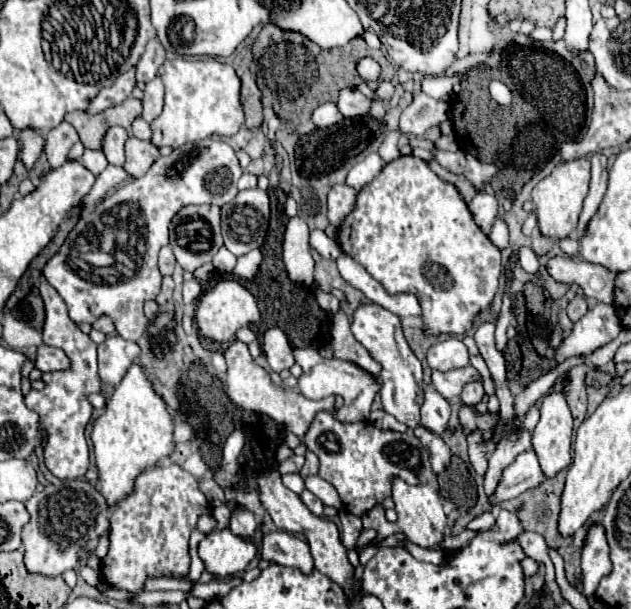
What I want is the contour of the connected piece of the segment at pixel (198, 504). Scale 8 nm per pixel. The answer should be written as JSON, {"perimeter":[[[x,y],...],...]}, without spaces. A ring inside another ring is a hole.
{"perimeter":[[[179,464],[167,468],[153,466],[137,476],[131,494],[127,494],[111,512],[109,552],[103,558],[103,580],[121,590],[141,592],[147,576],[187,578],[189,572],[189,536],[197,526],[197,518],[207,508],[195,476]]]}

